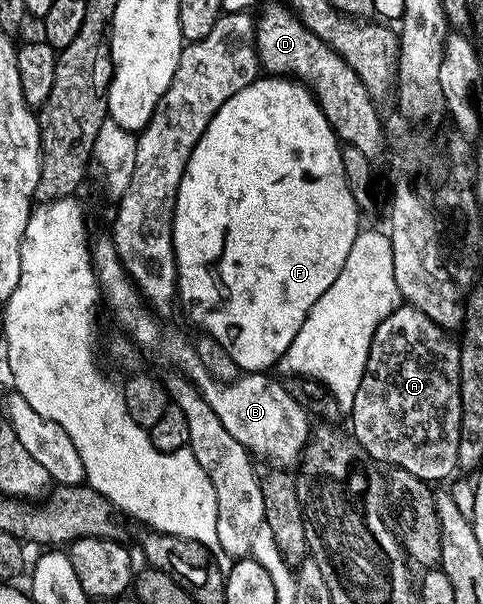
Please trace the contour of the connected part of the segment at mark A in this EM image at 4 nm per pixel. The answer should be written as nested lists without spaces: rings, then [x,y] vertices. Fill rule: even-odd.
[[[406,302],[400,303],[373,334],[369,358],[361,386],[357,386],[357,398],[353,398],[349,420],[350,435],[380,465],[409,470],[409,474],[428,482],[443,480],[457,472],[457,446],[461,438],[461,386],[459,345],[452,333],[442,328],[429,314]]]

